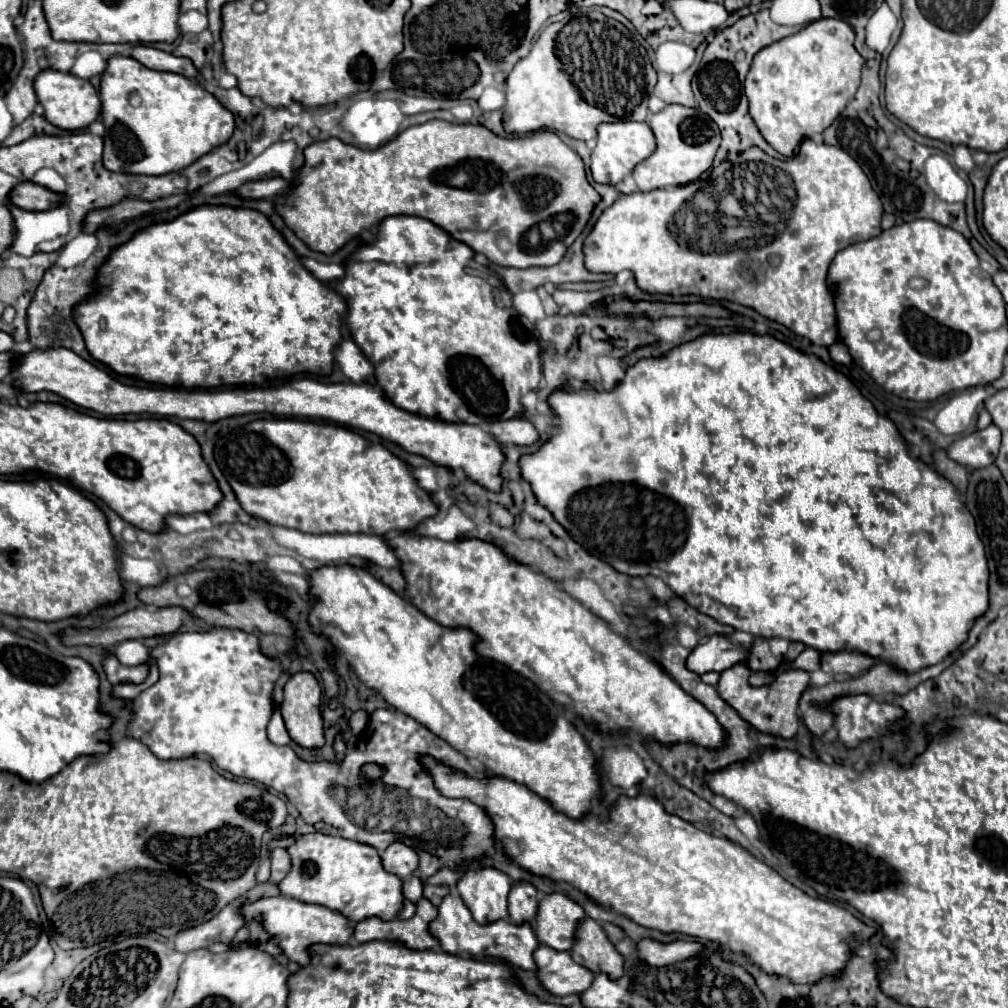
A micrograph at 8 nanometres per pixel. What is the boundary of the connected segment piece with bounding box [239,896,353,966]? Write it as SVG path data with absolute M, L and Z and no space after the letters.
M271 896L271 898L259 898L255 902L241 902L239 914L247 924L259 922L263 924L265 932L271 936L271 940L277 942L277 946L283 950L283 954L289 958L289 962L297 962L299 966L309 964L307 946L321 942L321 944L347 944L347 940L353 934L353 928L349 926L347 918L339 912L333 912L319 904L305 904L289 896Z

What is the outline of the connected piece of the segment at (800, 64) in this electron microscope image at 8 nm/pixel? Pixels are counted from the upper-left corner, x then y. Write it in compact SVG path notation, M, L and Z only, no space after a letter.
M819 18L805 26L803 30L769 44L767 48L759 50L751 62L747 80L745 80L745 96L749 100L749 114L759 128L761 136L767 144L777 150L781 156L793 156L793 150L801 144L803 138L823 132L829 128L837 116L847 106L847 100L859 88L859 76L865 60L853 46L855 32L853 28L837 18Z

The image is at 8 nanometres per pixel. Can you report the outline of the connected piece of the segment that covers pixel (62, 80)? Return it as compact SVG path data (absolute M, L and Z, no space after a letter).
M45 70L35 78L35 92L45 108L45 118L63 130L83 130L91 126L99 114L101 114L101 100L97 90L91 86L91 82L77 78L75 74L65 74L57 70Z

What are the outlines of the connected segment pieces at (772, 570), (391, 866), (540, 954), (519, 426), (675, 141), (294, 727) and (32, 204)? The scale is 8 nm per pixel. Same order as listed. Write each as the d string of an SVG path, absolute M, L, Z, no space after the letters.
M747 332L707 334L707 336L699 336L693 342L673 348L663 358L639 360L635 366L627 368L623 382L619 382L611 392L585 390L585 388L579 392L557 390L549 396L549 404L551 404L553 412L559 416L559 434L555 434L535 454L521 456L521 460L519 460L521 476L527 482L531 482L539 504L543 504L545 508L551 510L555 520L567 528L567 532L573 536L573 540L577 540L593 556L611 564L617 572L623 572L629 576L653 574L653 576L661 578L679 598L683 598L687 604L691 604L697 612L703 612L721 624L729 624L735 630L743 630L743 632L749 632L749 634L761 636L761 638L783 638L789 642L801 642L819 652L843 652L843 650L845 652L863 652L865 656L875 656L875 660L895 664L895 668L899 668L899 672L919 672L927 666L943 662L947 656L951 656L951 652L957 652L961 648L961 644L967 640L967 632L971 630L971 624L975 624L975 620L979 620L979 616L983 616L983 612L987 612L987 580L989 580L987 556L983 552L983 542L979 540L979 536L975 532L975 518L971 516L971 512L967 512L967 506L961 502L957 488L945 476L941 476L939 472L929 468L925 462L913 460L903 442L903 436L897 434L897 426L893 424L893 420L881 416L875 410L875 406L857 390L857 386L843 372L831 368L829 364L821 362L813 354L805 354L805 352L793 348L791 344L785 344L773 336L759 336L759 334L747 334Z
M395 842L381 854L381 864L387 872L399 878L405 878L405 876L411 876L413 870L417 868L419 856L415 854L415 850L411 850L403 842Z
M539 946L533 952L537 964L537 978L541 986L553 996L569 996L585 992L595 974L577 962L569 952L555 952L549 946Z
M513 418L505 422L493 422L489 432L507 446L533 446L539 440L537 428L523 418Z
M669 104L661 112L653 114L647 120L647 124L655 134L657 150L649 158L639 162L633 170L633 178L641 192L675 186L675 184L689 184L697 180L711 166L715 152L719 148L721 136L719 136L717 124L709 116L697 112L695 108Z
M299 672L285 684L281 714L295 744L307 750L323 748L325 728L321 718L321 688L313 674Z
M19 182L13 192L9 194L11 202L23 210L51 210L57 208L63 198L55 192L51 192L45 186L39 186L35 182Z

